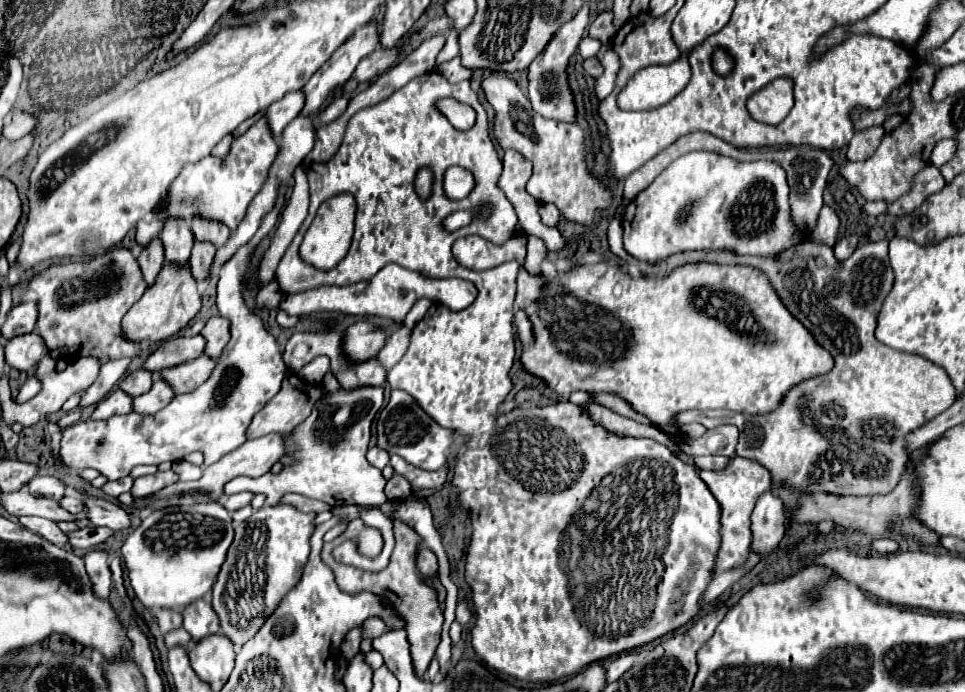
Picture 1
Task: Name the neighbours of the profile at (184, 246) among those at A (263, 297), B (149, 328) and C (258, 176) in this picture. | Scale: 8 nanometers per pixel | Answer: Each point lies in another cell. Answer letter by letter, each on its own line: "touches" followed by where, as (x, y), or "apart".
A: apart
B: touches (175, 264)
C: touches (177, 218)

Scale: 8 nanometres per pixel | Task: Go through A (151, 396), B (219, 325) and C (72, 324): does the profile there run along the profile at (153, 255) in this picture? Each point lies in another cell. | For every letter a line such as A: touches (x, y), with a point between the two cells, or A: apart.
A: apart
B: apart
C: touches (141, 272)

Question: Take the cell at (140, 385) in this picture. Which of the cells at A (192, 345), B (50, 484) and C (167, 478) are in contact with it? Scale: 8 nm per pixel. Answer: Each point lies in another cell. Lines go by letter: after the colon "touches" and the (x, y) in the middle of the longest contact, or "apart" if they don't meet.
A: touches (149, 370)
B: apart
C: apart

